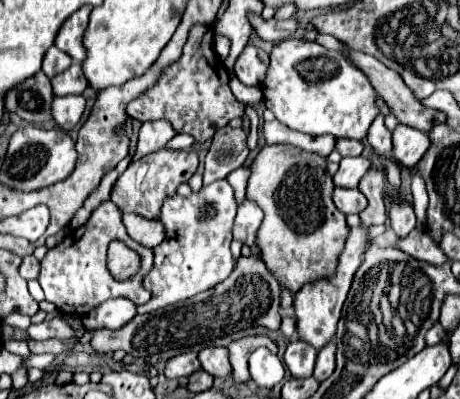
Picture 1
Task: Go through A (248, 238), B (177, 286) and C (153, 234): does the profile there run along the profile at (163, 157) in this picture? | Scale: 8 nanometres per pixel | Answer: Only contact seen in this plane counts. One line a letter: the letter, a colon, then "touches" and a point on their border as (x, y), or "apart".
A: apart
B: touches (162, 204)
C: touches (139, 214)

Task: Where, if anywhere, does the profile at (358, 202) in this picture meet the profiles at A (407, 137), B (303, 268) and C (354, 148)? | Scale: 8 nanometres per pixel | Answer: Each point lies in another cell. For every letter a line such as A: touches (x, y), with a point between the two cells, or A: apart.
A: apart
B: touches (335, 205)
C: apart

